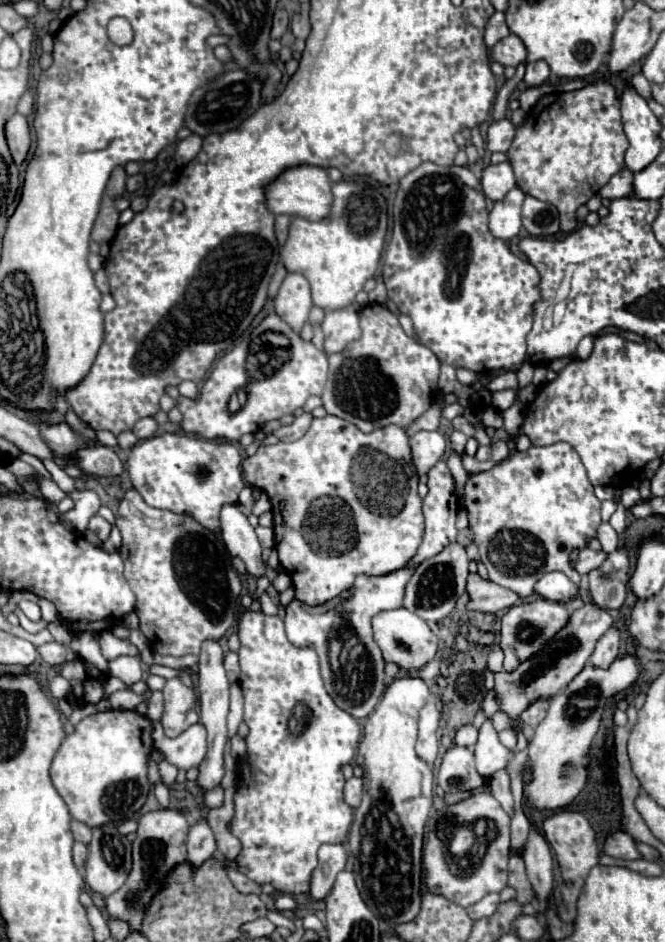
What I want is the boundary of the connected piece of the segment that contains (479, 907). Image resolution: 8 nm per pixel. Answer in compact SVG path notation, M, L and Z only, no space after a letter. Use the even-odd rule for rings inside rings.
M489 893L485 895L479 903L467 907L467 913L471 919L481 919L481 917L489 917L493 915L493 911L497 911L501 899L499 899L499 893Z

